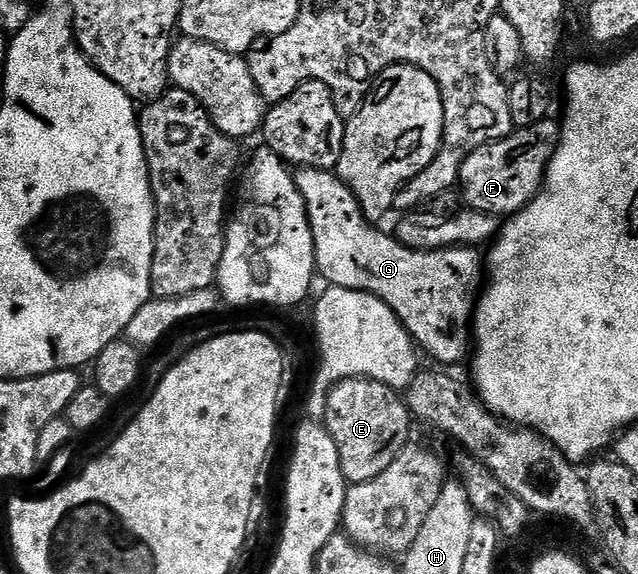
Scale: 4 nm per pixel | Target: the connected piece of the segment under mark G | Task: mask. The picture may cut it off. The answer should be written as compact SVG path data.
M305 166L295 171L294 177L298 192L306 204L314 236L316 274L324 277L328 286L361 290L378 296L408 329L413 343L430 357L440 362L460 362L466 353L466 358L470 350L470 327L482 289L481 251L470 246L447 246L445 250L411 250L391 233L383 234L379 225L366 220L350 188L346 188L344 181L333 171Z

